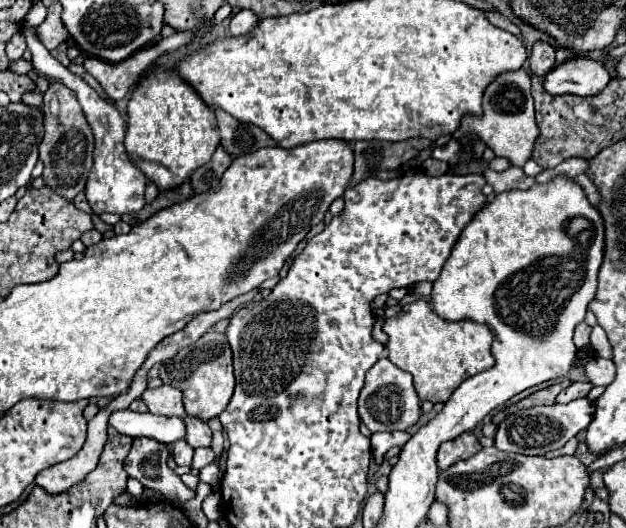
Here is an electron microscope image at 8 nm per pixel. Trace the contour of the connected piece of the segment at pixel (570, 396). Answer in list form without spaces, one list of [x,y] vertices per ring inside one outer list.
[[[571,383],[565,391],[561,391],[557,395],[557,401],[559,403],[569,403],[569,401],[573,401],[577,397],[585,397],[589,393],[589,389],[591,389],[589,383]]]

